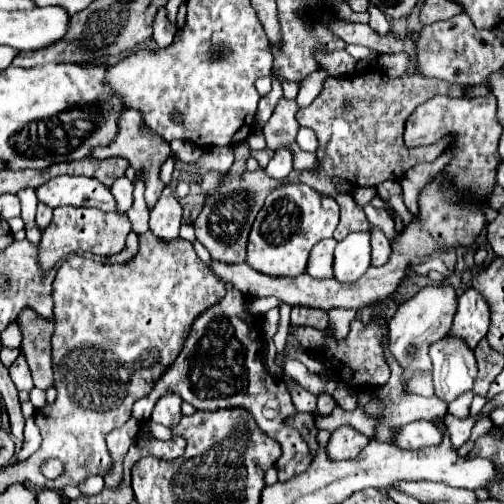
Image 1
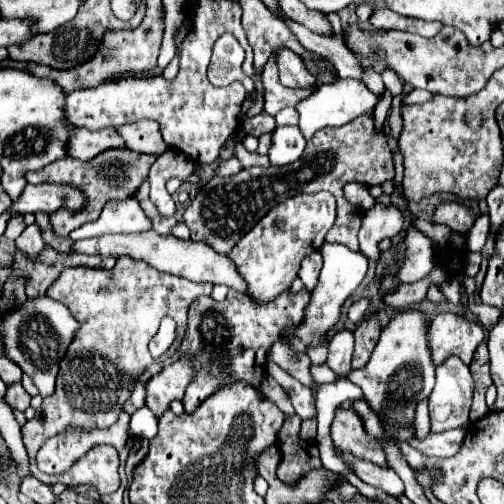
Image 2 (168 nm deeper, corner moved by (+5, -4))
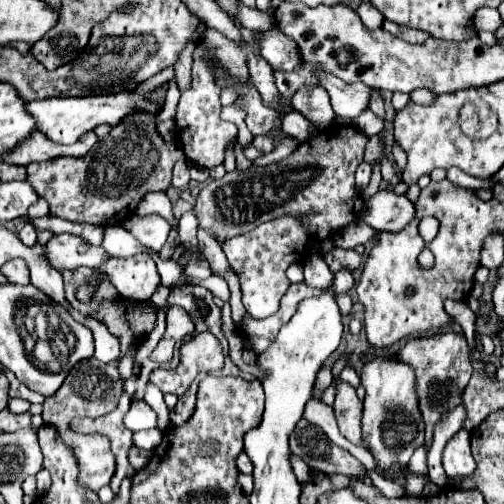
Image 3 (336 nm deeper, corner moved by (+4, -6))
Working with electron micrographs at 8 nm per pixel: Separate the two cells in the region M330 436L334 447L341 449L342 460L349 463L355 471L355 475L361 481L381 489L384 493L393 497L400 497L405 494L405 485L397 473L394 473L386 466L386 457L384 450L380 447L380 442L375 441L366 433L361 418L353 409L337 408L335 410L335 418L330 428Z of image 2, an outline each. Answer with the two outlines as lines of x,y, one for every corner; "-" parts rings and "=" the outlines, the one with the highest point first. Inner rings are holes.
337,408
330,428
334,447
356,458
380,465
386,464
380,442
366,433
361,418
353,409
=
342,452
342,460
349,463
355,471
355,475
361,481
381,489
384,493
393,497
400,497
405,494
405,485
397,473
394,473
388,466
371,463
354,457
350,453

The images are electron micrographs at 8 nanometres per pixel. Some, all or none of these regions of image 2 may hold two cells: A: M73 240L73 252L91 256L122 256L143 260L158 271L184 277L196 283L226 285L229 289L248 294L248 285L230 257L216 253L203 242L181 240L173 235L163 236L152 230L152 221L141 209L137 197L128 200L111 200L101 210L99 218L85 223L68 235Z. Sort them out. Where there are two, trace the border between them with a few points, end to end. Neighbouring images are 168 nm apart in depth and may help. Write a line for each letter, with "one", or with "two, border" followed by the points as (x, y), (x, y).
A: two, border (151, 230), (108, 233), (74, 241)

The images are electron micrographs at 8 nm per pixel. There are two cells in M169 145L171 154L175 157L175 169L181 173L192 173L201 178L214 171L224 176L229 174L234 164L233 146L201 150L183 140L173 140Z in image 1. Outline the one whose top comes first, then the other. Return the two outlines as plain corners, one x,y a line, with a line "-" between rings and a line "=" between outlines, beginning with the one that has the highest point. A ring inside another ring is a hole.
173,140
169,145
172,156
187,164
197,163
203,152
203,150
183,140
=
222,146
221,148
208,148
200,154
197,163
187,164
175,158
175,169
181,173
192,173
196,177
203,177
208,172
218,172
224,176
229,174
234,164
235,153
233,146

